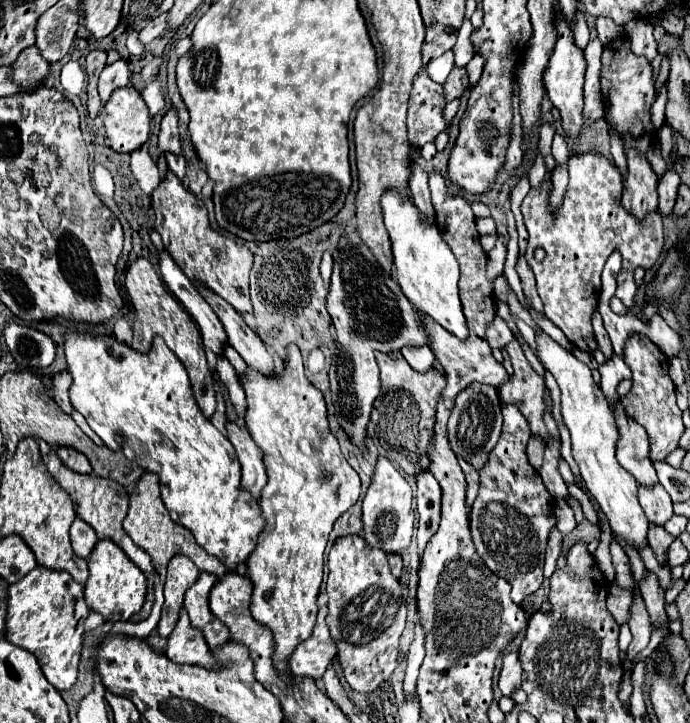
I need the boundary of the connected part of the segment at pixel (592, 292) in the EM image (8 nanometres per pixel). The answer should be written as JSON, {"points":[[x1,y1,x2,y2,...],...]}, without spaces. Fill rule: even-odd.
{"points":[[598,153,574,155,568,161,568,171,570,183,564,201,556,211,552,211,548,201,552,189,550,173,546,173,544,181,538,187,532,187,522,201,520,209,530,235,526,261,536,275,538,295,544,303,546,317,564,331,574,347,594,353,598,349,598,343,592,329,592,315,598,309,600,275,604,263,614,251,620,251,622,269,618,273,616,297,630,309,636,295,636,285,632,277,634,269,654,265,664,247,662,215,658,211,648,213,644,219,636,219,634,215,630,215,620,203,620,169,610,159],[536,247,542,247,546,251,546,257,542,261,536,261,534,257]]}

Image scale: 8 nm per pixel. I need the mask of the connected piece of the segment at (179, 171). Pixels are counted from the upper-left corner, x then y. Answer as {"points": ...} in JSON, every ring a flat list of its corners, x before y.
{"points":[[166,155,166,161,168,161,168,167,170,171,180,179,180,183,184,183,184,177,186,177,186,161,182,155]]}

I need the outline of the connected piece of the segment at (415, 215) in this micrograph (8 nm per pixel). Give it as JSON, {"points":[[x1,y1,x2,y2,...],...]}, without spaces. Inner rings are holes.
{"points":[[386,189,380,197,380,203,384,211,384,223,392,241,396,281,402,287,402,293,410,299,414,309,430,315,458,339,466,339,468,327,458,297,458,261,442,239,436,223,428,221,424,213,412,203,412,199,396,189]]}

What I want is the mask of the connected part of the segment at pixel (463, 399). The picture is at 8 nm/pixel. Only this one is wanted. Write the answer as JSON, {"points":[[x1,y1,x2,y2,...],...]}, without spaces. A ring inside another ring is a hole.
{"points":[[470,387,470,391,466,389,466,391,458,393,456,405,448,419,448,441,450,441,450,447,456,453,456,457,462,457,476,471,480,471,488,461,488,453,498,443,500,431,502,431,502,409,500,409,498,391,476,391,476,387],[460,411,466,411,466,417,468,417,466,427,462,427,462,423,460,423,462,421]]}

